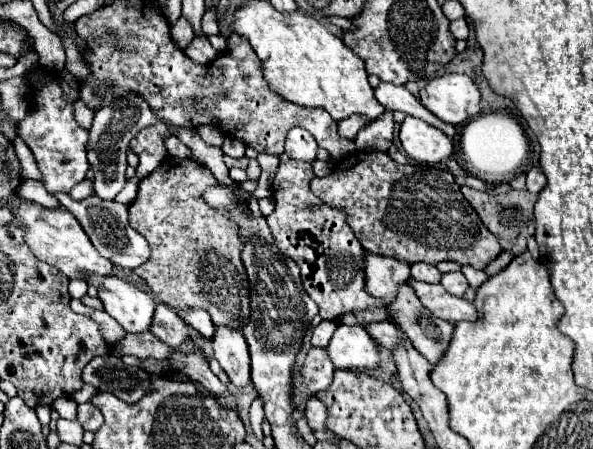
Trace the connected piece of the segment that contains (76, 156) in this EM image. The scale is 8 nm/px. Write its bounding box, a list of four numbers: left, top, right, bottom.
[19,72,89,194]

